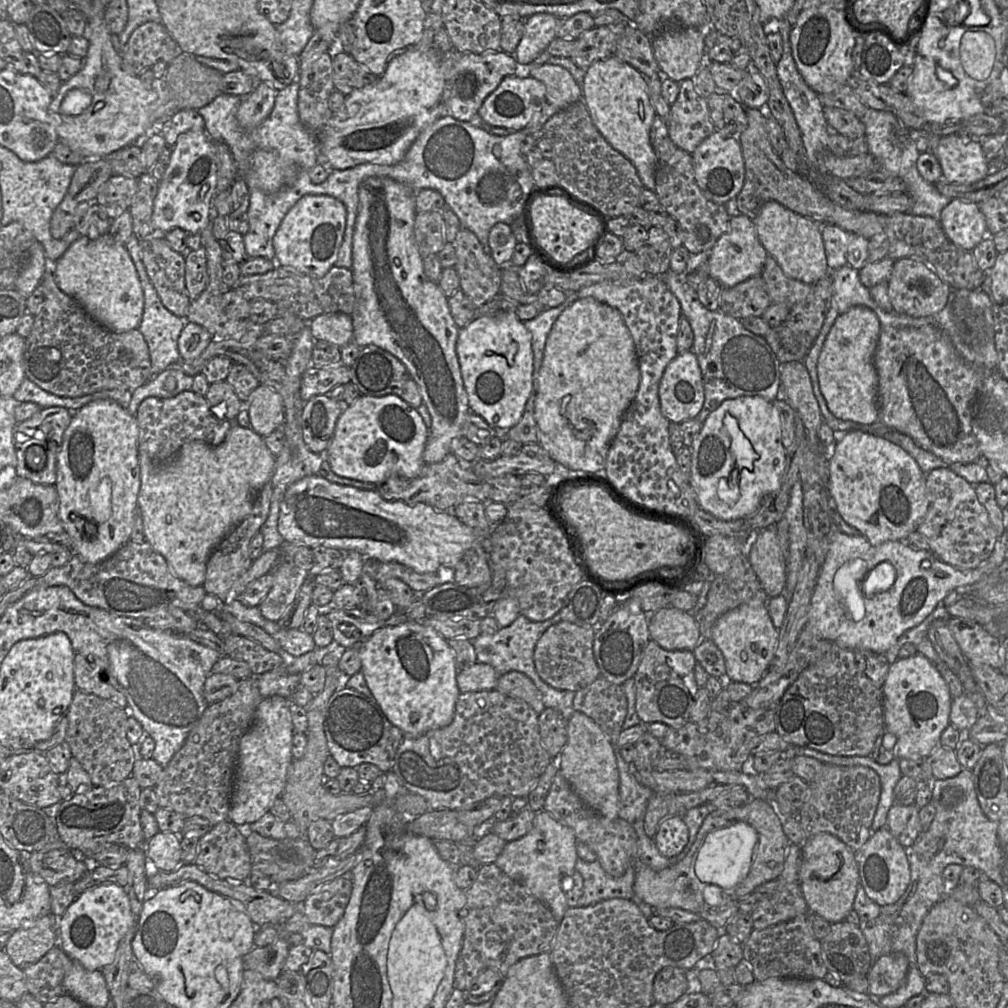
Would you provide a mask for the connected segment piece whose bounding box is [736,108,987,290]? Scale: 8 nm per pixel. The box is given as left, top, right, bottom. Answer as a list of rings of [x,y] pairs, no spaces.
[[[746,109],[747,128],[739,135],[744,159],[745,179],[737,196],[740,214],[754,220],[759,209],[768,201],[777,201],[789,210],[807,217],[819,225],[836,225],[854,235],[866,239],[876,234],[885,235],[889,242],[887,256],[893,260],[912,258],[929,265],[953,290],[980,289],[986,273],[982,271],[971,251],[965,251],[953,244],[946,236],[939,220],[930,216],[916,216],[909,212],[879,214],[871,211],[847,210],[834,203],[809,179],[788,169],[768,139],[766,122],[758,109]]]

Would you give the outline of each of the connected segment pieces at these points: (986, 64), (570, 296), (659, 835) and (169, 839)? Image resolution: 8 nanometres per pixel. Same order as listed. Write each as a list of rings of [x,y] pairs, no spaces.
[[[967,31],[960,42],[960,59],[966,74],[974,80],[986,80],[996,57],[993,38],[982,31]]]
[[[569,292],[567,293],[566,300],[559,306],[551,309],[544,309],[535,318],[523,321],[525,327],[531,333],[531,344],[533,351],[533,386],[531,394],[537,394],[538,392],[539,372],[544,357],[546,341],[552,326],[563,310],[577,299],[579,298],[576,292]]]
[[[671,816],[662,820],[653,839],[663,856],[670,858],[680,854],[689,839],[683,817]]]
[[[159,831],[145,844],[147,859],[160,871],[172,872],[182,863],[181,837],[173,832]]]

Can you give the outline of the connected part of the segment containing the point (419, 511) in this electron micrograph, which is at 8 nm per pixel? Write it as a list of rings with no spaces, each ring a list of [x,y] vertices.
[[[320,475],[306,476],[291,484],[280,503],[280,514],[278,519],[278,531],[286,542],[302,544],[310,548],[316,546],[325,546],[335,548],[341,551],[356,551],[364,558],[377,559],[383,562],[397,562],[413,569],[417,573],[436,573],[441,567],[454,569],[464,553],[477,544],[485,545],[487,538],[480,538],[479,535],[469,526],[462,523],[452,511],[440,511],[425,503],[407,504],[402,501],[385,500],[377,490],[363,490],[353,486],[340,485],[332,483]]]

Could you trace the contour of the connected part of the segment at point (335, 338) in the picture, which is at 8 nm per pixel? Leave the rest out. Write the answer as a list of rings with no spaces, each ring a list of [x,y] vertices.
[[[342,312],[321,314],[308,322],[315,340],[343,347],[353,340],[352,316]]]

